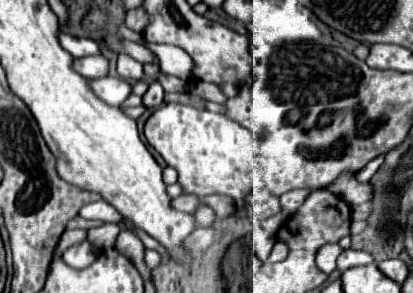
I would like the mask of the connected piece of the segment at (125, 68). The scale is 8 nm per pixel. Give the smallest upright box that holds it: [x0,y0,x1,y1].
[119,54,145,80]

